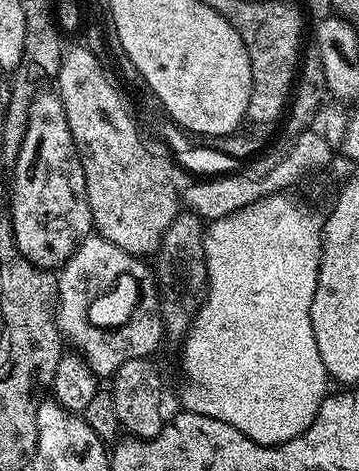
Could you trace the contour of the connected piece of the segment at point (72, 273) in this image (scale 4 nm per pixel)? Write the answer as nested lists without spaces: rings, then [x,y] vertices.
[[[87,237],[77,247],[70,259],[60,268],[57,275],[57,326],[60,327],[62,336],[66,340],[69,339],[75,343],[76,347],[89,362],[89,368],[94,375],[98,377],[111,377],[119,369],[119,365],[123,365],[123,361],[131,361],[132,359],[148,359],[154,353],[153,350],[160,348],[163,343],[163,319],[158,315],[141,315],[141,319],[131,317],[127,324],[123,324],[125,331],[115,328],[117,335],[112,330],[93,327],[88,321],[89,303],[84,300],[83,291],[83,268],[92,268],[92,263],[85,259],[85,255],[93,255],[97,251],[98,240],[93,237]]]

